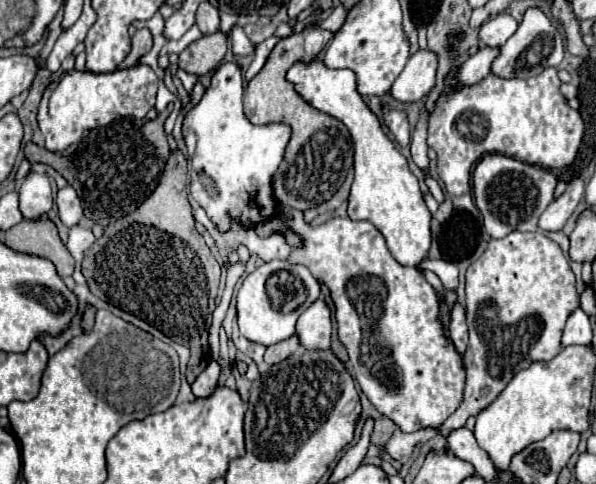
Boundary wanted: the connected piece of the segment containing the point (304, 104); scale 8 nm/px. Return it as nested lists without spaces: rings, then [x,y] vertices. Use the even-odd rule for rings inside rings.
[[[308,27],[302,33],[294,33],[282,39],[270,53],[262,71],[248,83],[244,91],[244,115],[254,125],[266,123],[288,123],[292,127],[292,139],[286,147],[286,157],[278,177],[274,179],[274,191],[282,205],[306,211],[328,201],[344,183],[350,169],[352,139],[342,121],[314,109],[286,79],[286,71],[298,61],[312,61],[323,49],[333,33],[320,27]]]

